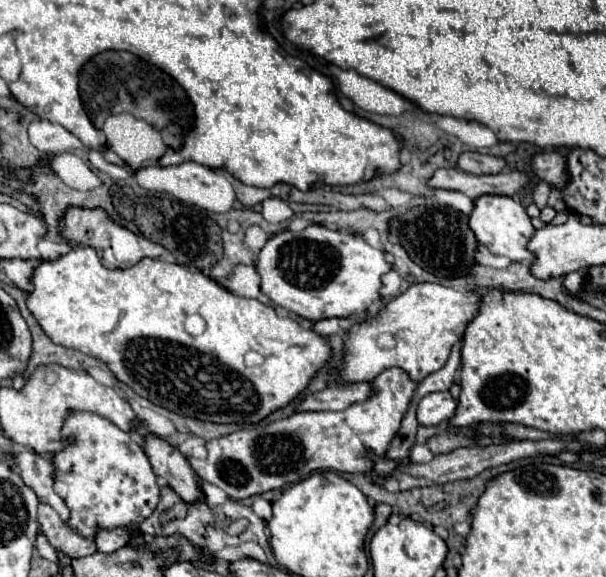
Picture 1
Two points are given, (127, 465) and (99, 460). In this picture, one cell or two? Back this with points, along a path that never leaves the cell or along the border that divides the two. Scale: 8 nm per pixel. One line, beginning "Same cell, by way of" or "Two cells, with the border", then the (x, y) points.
Same cell, by way of (113, 457)

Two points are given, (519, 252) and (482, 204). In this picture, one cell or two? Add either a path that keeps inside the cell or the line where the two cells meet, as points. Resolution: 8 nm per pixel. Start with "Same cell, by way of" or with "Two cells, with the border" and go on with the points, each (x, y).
Same cell, by way of (495, 228)

